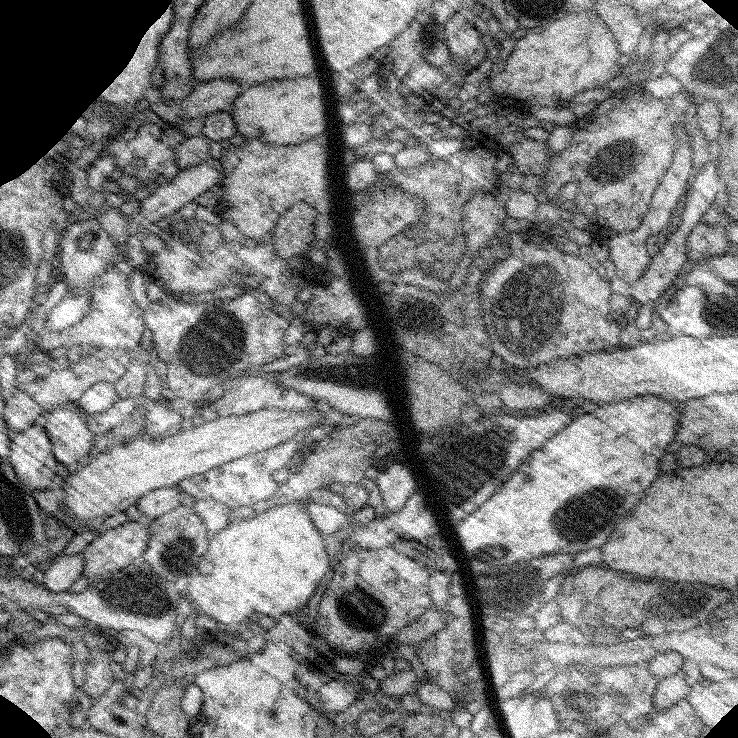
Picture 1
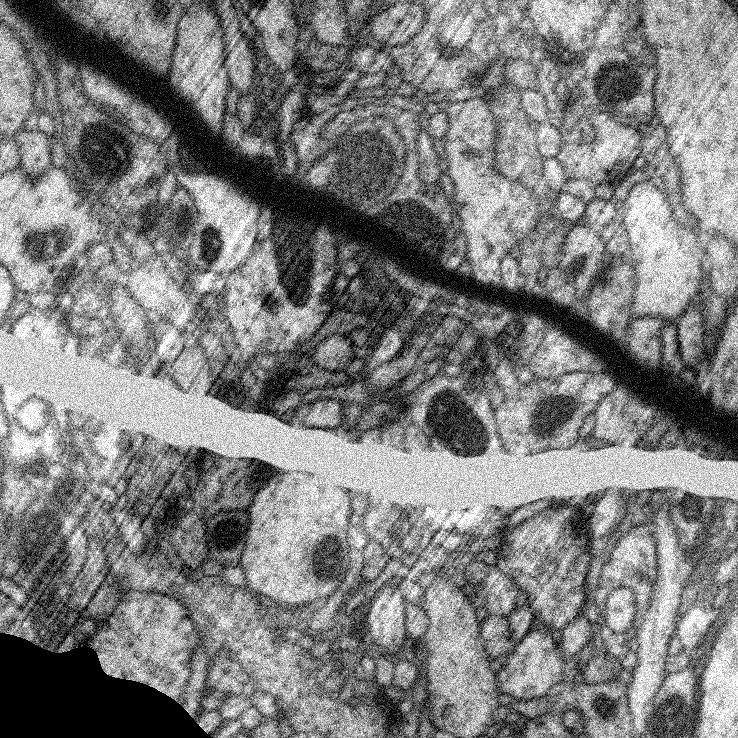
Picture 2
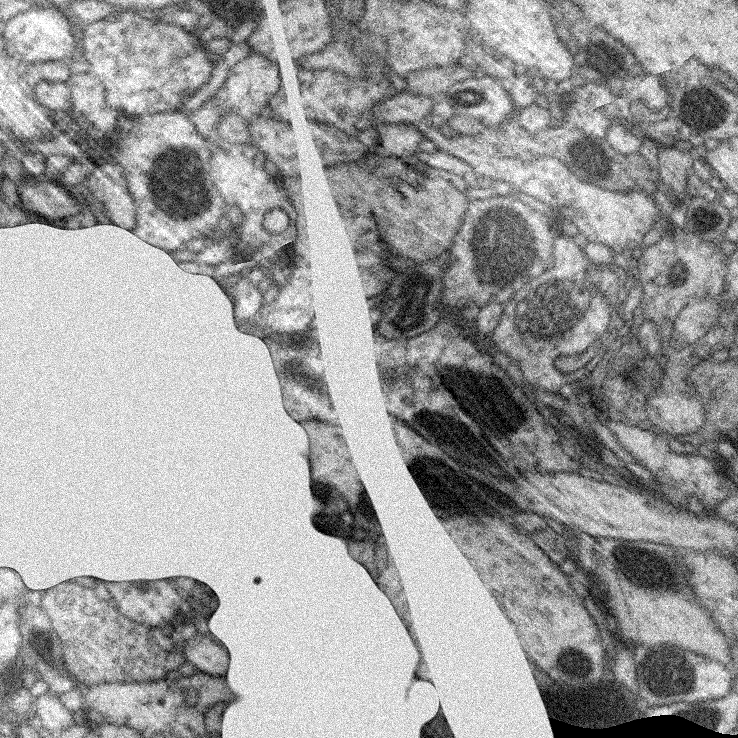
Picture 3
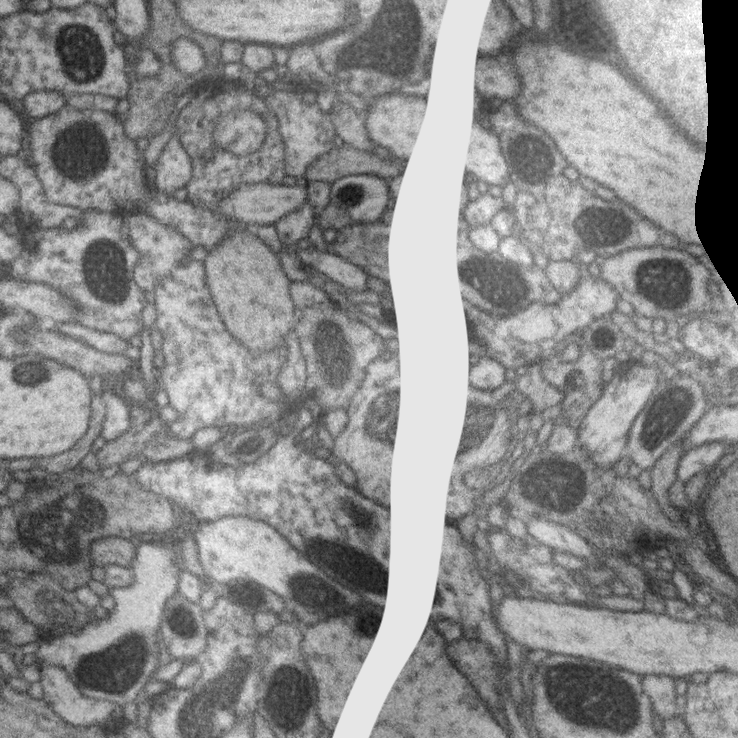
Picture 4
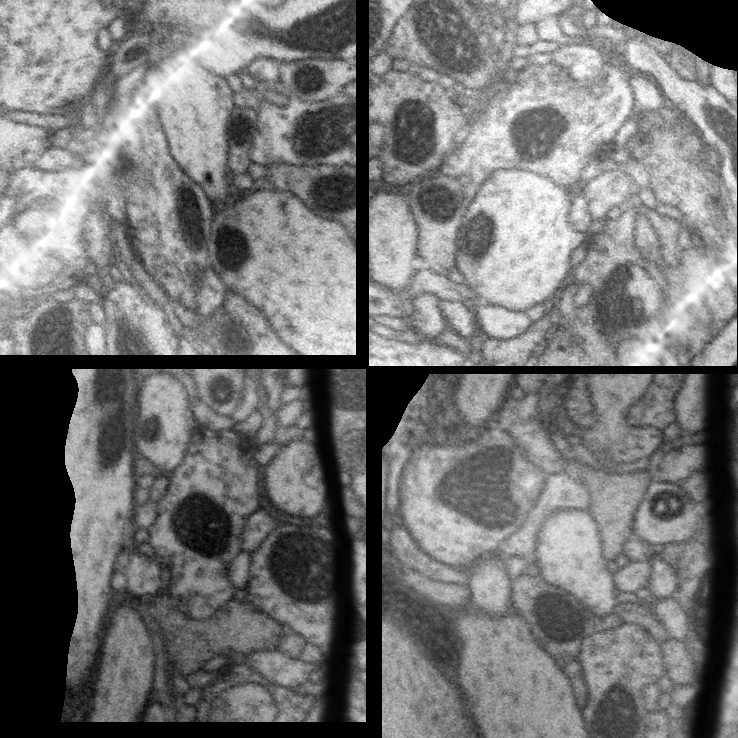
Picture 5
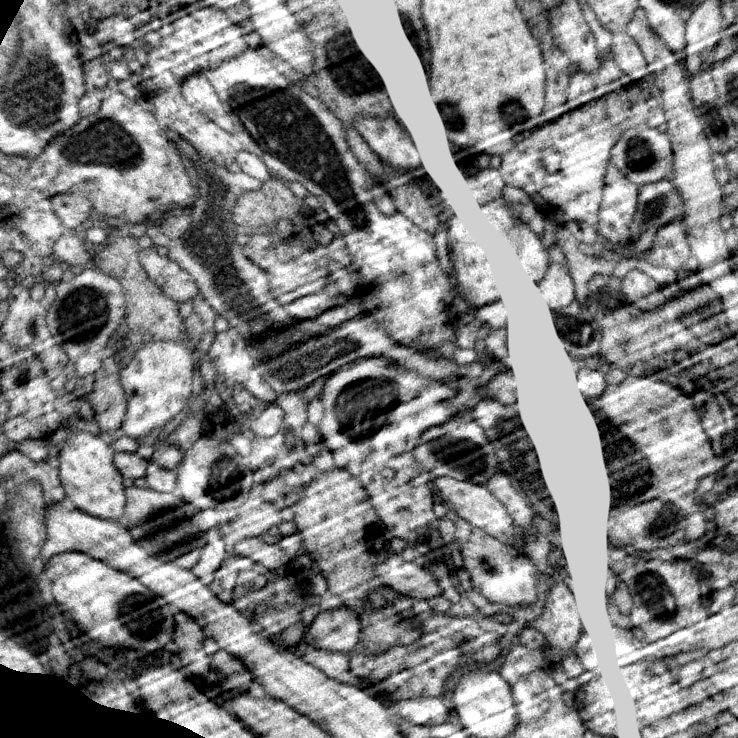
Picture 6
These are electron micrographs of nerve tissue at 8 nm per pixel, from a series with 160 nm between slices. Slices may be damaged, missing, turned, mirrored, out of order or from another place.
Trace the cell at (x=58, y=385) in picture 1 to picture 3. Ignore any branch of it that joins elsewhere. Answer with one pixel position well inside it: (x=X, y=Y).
(x=153, y=66)

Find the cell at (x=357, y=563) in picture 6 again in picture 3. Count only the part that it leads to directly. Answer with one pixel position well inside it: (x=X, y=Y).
(x=418, y=206)

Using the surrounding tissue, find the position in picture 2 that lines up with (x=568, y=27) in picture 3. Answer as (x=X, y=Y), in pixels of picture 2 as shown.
(x=677, y=190)

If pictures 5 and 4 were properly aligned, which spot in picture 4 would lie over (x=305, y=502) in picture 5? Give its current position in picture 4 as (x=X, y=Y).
(x=21, y=139)

